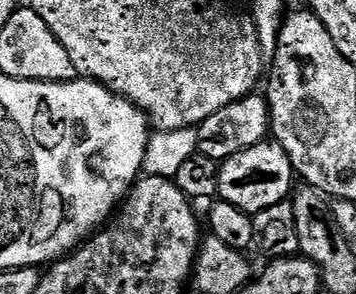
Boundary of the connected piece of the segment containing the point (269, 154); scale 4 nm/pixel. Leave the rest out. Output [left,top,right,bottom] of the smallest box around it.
[218,140,296,216]

